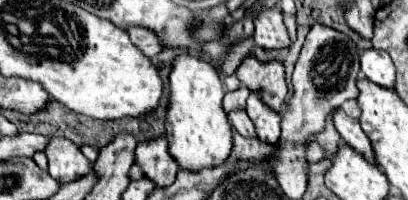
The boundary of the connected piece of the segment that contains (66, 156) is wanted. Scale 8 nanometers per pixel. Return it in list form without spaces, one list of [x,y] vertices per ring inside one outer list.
[[[50,138],[52,148],[48,148],[48,164],[50,164],[50,176],[56,178],[60,184],[68,184],[74,180],[80,180],[90,172],[88,158],[76,148],[70,140]]]

